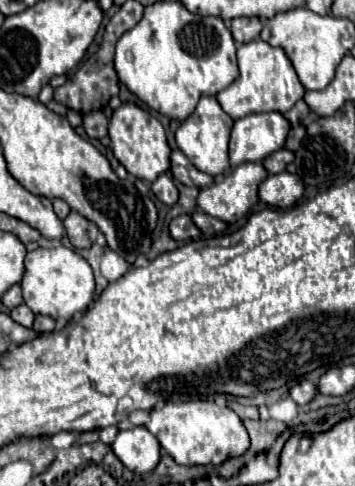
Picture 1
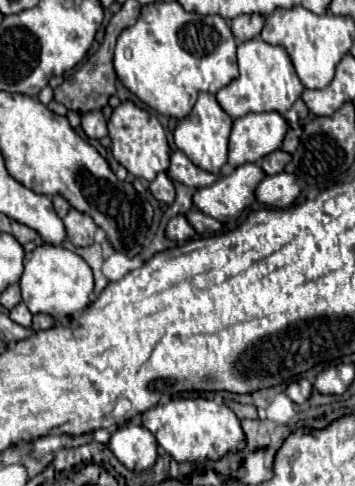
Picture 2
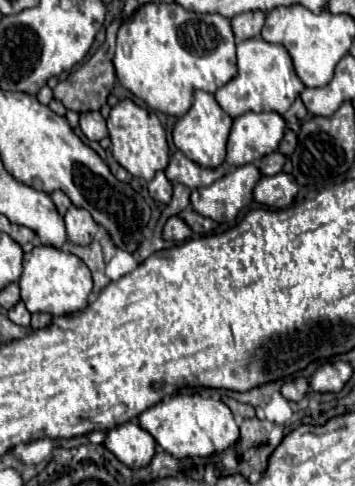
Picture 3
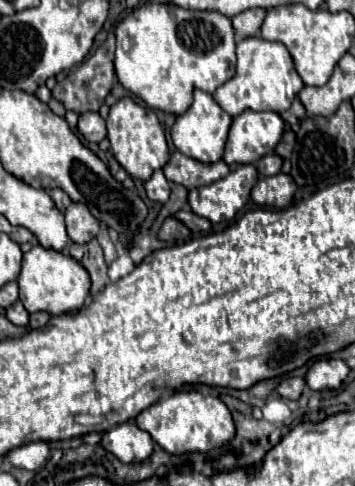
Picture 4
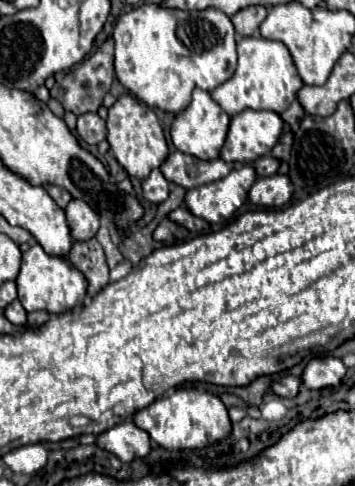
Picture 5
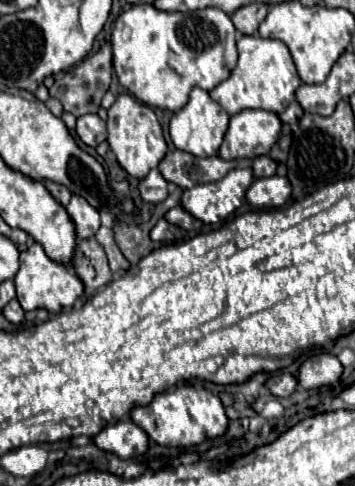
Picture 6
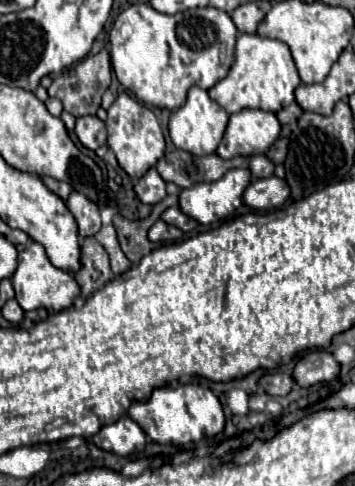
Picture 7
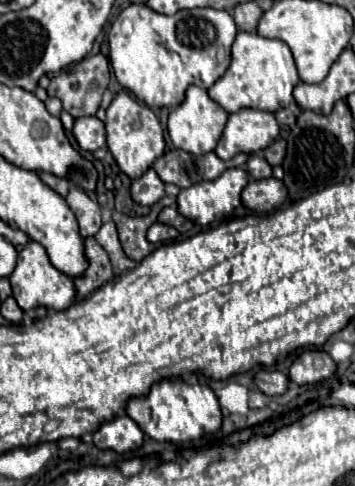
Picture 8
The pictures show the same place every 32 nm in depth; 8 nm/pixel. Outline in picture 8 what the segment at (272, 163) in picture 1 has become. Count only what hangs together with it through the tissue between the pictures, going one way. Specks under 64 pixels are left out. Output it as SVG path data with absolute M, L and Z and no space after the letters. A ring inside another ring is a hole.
M256 154L256 156L250 156L248 158L248 164L246 164L246 170L248 174L254 178L254 180L260 180L260 178L270 178L272 176L272 166L266 162L264 156Z

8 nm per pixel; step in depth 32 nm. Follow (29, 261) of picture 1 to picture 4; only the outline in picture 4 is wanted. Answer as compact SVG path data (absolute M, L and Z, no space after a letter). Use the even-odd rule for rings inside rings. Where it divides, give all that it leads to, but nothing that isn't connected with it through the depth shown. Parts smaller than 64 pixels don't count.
M38 244L30 252L24 254L18 286L20 286L20 302L24 304L28 312L42 310L42 312L58 316L64 312L80 310L84 306L86 296L90 292L90 274L70 254L48 250Z

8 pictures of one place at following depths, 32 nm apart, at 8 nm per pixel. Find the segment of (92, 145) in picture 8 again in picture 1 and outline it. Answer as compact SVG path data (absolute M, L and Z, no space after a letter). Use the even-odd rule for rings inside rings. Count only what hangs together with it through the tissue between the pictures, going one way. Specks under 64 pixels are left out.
M102 110L90 112L84 116L84 128L90 138L104 138L108 134L108 118Z

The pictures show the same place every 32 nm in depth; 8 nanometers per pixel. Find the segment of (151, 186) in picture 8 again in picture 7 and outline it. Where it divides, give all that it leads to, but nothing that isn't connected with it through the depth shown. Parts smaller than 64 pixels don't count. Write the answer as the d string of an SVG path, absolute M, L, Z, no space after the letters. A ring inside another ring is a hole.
M152 168L146 176L142 176L136 186L134 186L138 198L144 204L156 204L160 200L164 200L166 196L166 182L162 180L162 176L156 172L156 168Z

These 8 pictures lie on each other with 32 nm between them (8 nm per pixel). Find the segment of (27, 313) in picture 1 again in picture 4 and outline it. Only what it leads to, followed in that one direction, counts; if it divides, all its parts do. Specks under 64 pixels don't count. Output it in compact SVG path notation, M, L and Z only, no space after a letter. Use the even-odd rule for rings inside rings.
M20 300L14 302L14 304L6 310L6 316L8 316L8 320L10 320L12 324L16 324L16 326L28 326L30 314L28 314L28 310L24 308L24 304L20 304Z

